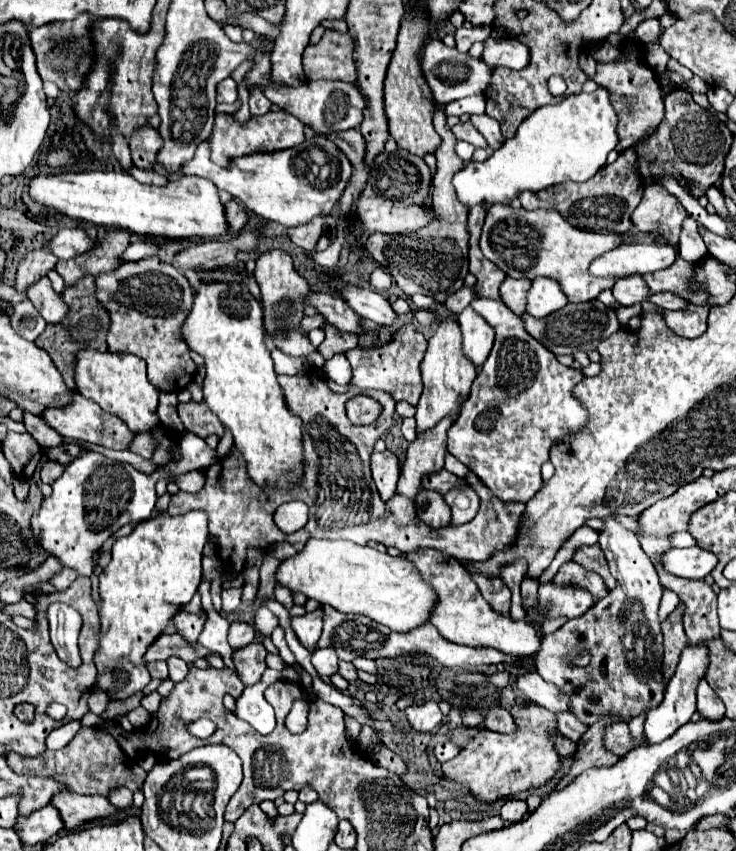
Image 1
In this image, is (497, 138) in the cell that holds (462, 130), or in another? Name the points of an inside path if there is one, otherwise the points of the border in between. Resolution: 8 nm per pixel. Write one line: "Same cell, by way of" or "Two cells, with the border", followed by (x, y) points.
Two cells, with the border (469, 121), (472, 122), (472, 124), (478, 129), (478, 132), (480, 132), (480, 134), (484, 136), (489, 148)

